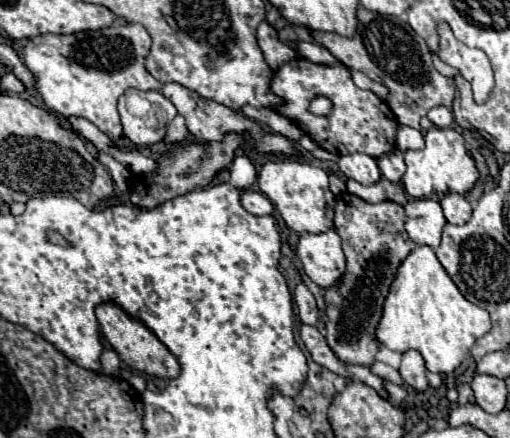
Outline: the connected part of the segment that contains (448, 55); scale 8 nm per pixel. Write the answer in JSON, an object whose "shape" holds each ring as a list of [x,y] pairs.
{"shape":[[[446,23],[438,25],[438,37],[440,37],[438,57],[450,67],[456,67],[460,75],[472,85],[476,103],[486,103],[494,87],[494,75],[486,53],[482,49],[470,49],[464,43],[458,43],[458,39],[452,35]]]}

